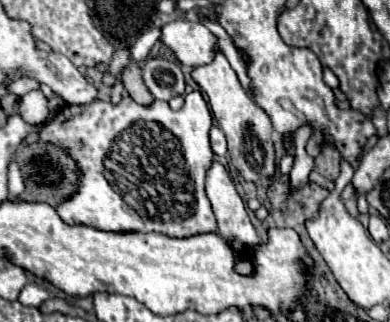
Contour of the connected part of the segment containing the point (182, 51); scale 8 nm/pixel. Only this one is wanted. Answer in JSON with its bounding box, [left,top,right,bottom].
[160,21,218,67]

